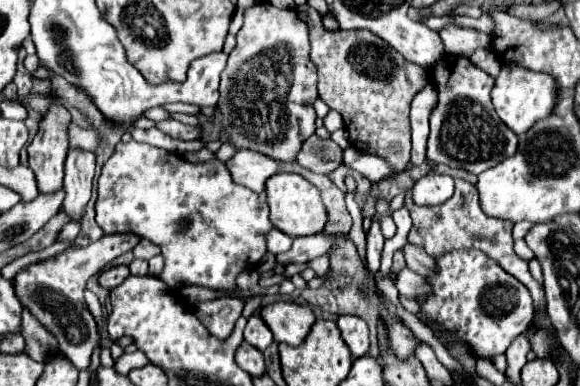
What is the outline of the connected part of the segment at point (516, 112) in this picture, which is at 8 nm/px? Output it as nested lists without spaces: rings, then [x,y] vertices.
[[[503,63],[501,73],[495,81],[495,87],[491,91],[491,99],[495,105],[497,115],[501,117],[501,121],[515,131],[517,135],[525,133],[537,119],[549,117],[557,105],[557,95],[559,93],[559,85],[557,81],[547,75],[547,73],[539,73],[539,71],[529,71],[527,67],[515,65],[515,63]]]

